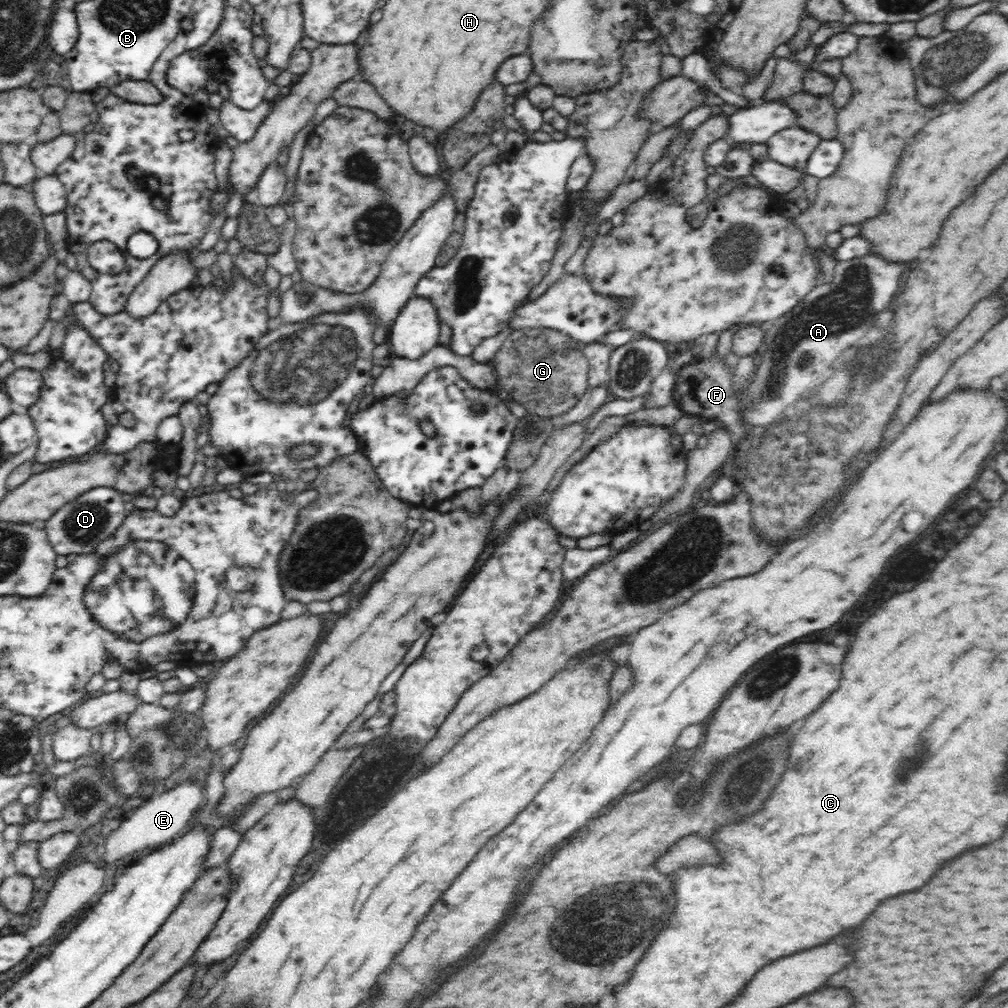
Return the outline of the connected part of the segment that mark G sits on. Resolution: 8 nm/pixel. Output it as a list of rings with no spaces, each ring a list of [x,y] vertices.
[[[540,327],[512,331],[487,364],[490,364],[492,370],[496,372],[498,386],[510,394],[512,400],[523,405],[528,416],[558,418],[570,412],[589,388],[587,385],[589,362],[583,356],[581,347],[573,343],[566,333],[554,329]]]

